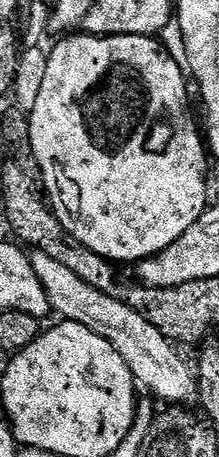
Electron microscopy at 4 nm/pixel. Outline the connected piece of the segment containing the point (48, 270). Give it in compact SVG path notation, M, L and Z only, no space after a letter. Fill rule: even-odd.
M32 252L30 259L33 271L47 293L52 310L56 314L59 312L58 316L62 320L81 323L89 327L89 331L104 337L115 348L117 355L125 359L132 377L142 388L144 385L153 396L160 397L163 401L171 401L167 403L187 403L183 401L189 400L190 397L192 400L196 396L197 377L192 366L190 369L179 358L179 349L153 323L143 319L125 303L110 298L89 283L83 282L73 271L69 271L68 267L61 266L47 255Z

